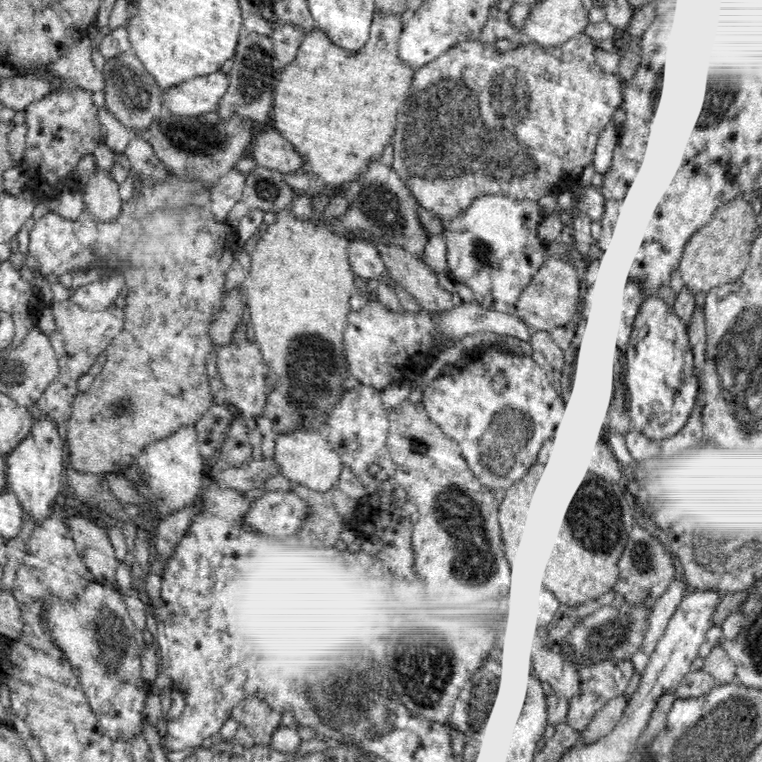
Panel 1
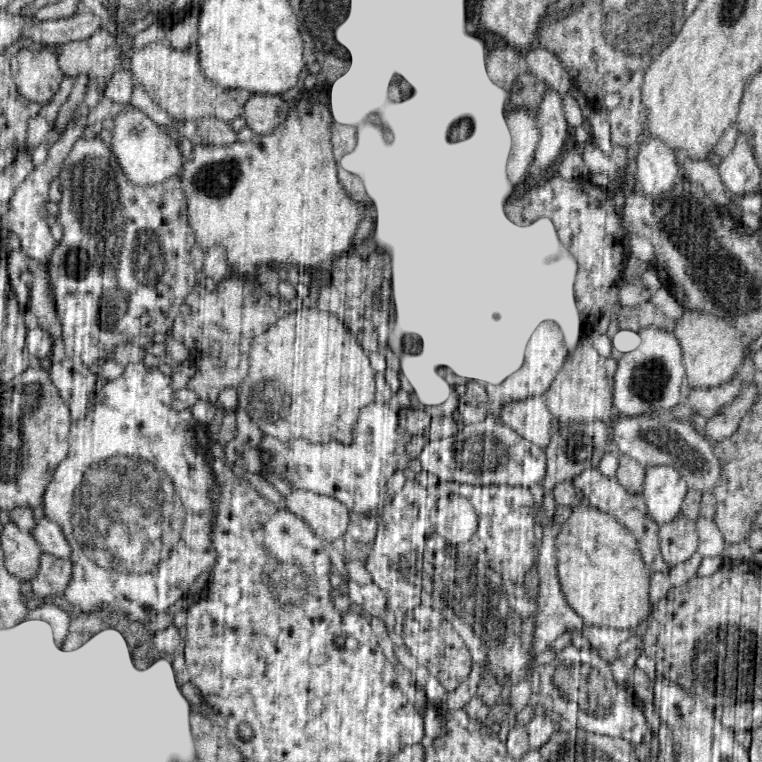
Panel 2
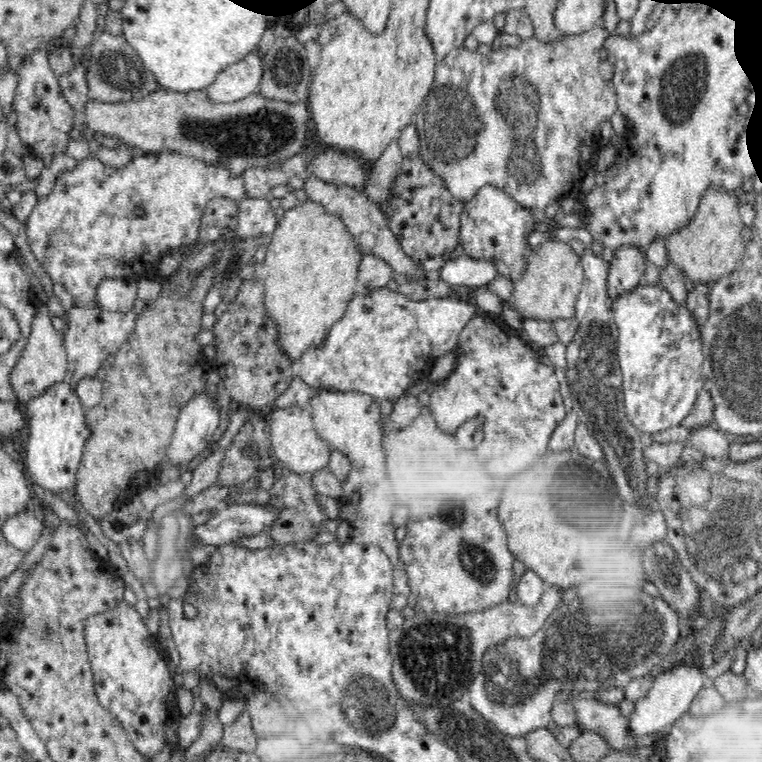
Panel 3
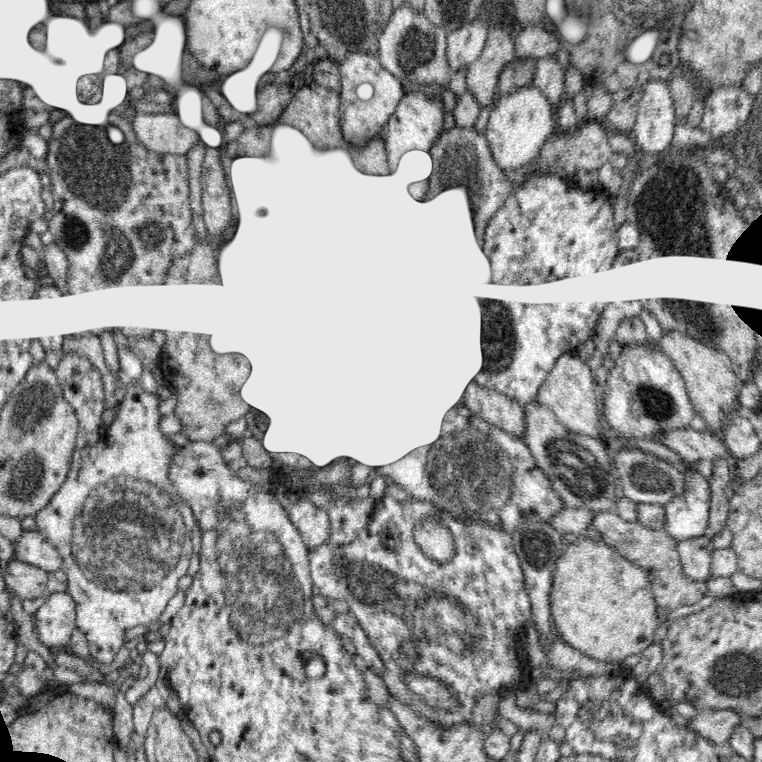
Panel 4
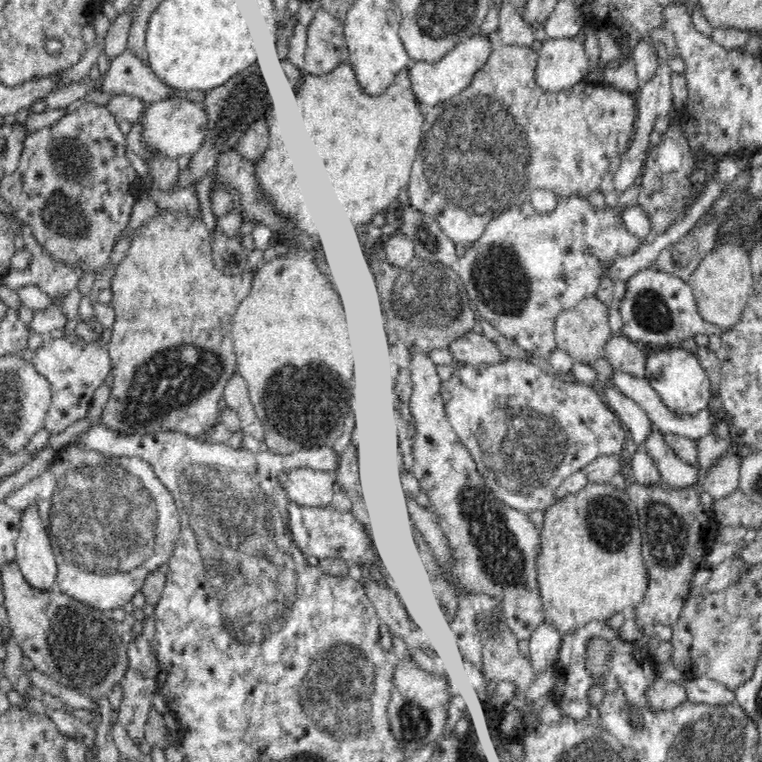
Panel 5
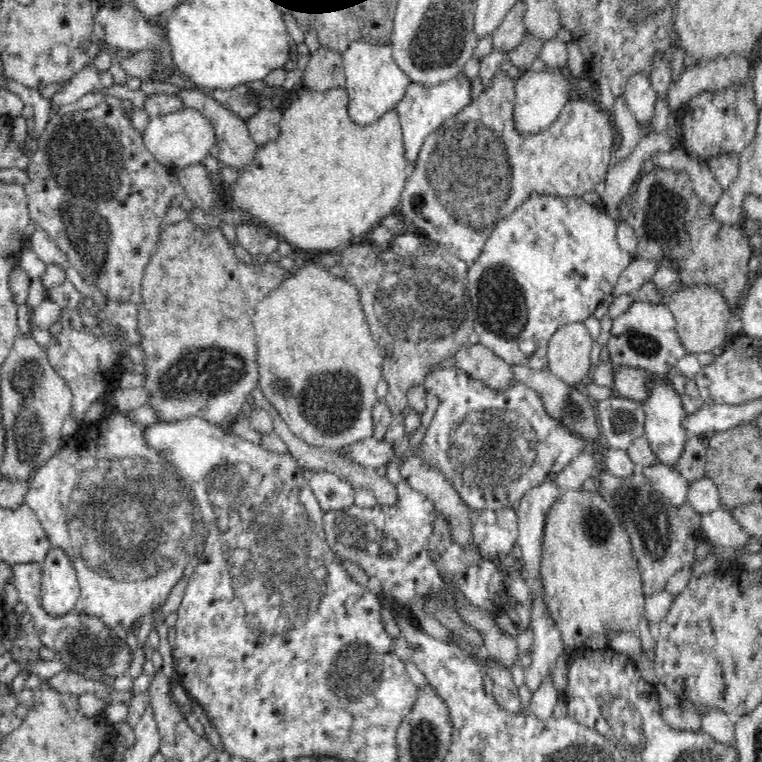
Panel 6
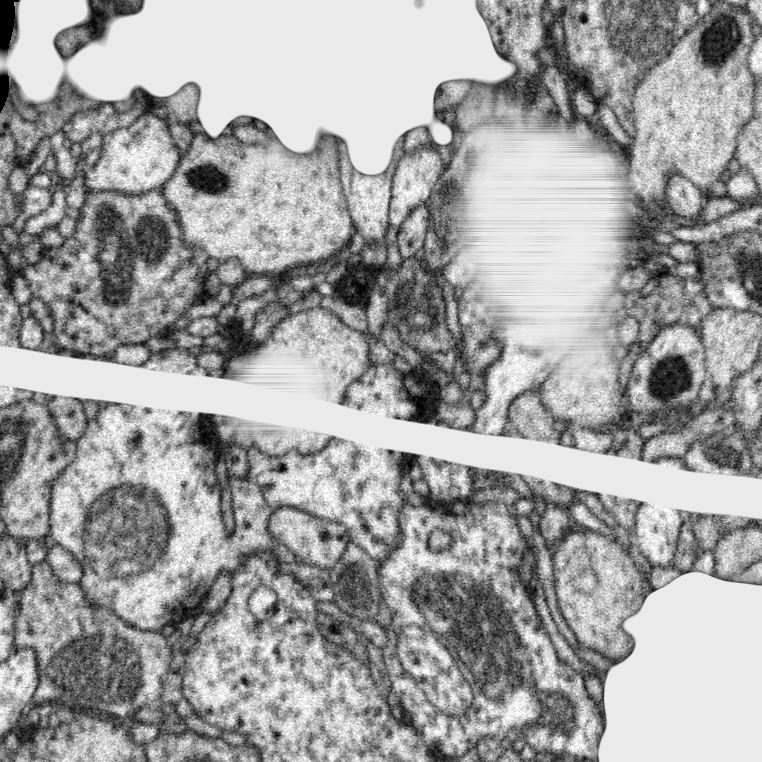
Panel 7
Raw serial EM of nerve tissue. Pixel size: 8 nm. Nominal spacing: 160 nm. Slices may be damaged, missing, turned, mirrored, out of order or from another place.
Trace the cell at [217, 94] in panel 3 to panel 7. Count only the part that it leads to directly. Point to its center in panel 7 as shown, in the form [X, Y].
[140, 157]

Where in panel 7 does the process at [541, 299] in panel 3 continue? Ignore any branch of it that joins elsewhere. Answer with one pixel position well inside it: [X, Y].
[582, 390]

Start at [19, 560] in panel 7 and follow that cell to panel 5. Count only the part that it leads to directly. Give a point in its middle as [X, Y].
[76, 645]

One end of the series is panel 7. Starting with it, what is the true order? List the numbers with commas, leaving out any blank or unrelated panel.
7, 2, 4, 6, 5, 1, 3

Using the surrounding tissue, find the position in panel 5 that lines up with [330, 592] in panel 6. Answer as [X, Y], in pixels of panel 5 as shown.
[311, 601]

